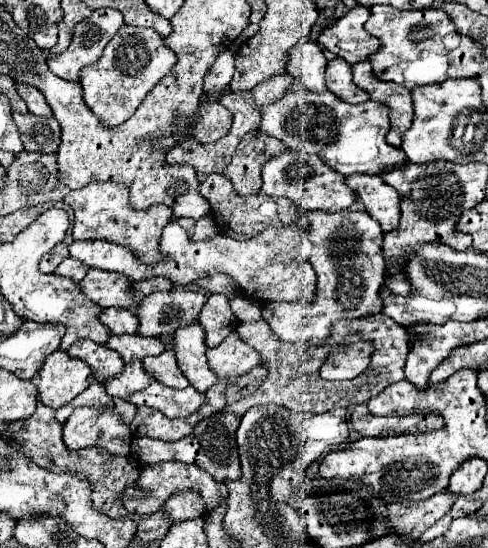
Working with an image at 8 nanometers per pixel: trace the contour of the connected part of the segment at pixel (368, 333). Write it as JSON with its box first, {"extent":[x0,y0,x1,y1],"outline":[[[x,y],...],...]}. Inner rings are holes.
{"extent":[223,313,409,417],"outline":[[[385,313],[345,321],[343,325],[345,325],[345,331],[339,331],[339,329],[335,331],[333,345],[329,343],[327,347],[301,347],[301,345],[295,345],[295,343],[281,341],[271,329],[267,329],[269,327],[267,321],[241,323],[237,327],[239,337],[261,355],[261,359],[265,361],[263,367],[269,369],[269,377],[265,379],[265,383],[255,393],[239,399],[233,405],[225,405],[223,411],[235,413],[237,417],[243,417],[245,411],[255,407],[255,405],[273,403],[273,405],[281,405],[289,411],[295,411],[295,413],[327,413],[327,411],[347,409],[349,405],[355,407],[359,403],[367,403],[371,397],[381,393],[387,385],[405,379],[403,367],[405,367],[409,345],[407,345],[407,331],[401,325],[397,325]],[[355,333],[363,339],[369,339],[369,343],[373,345],[371,363],[369,363],[367,371],[357,375],[355,379],[349,379],[349,381],[325,381],[325,379],[321,379],[319,377],[321,365],[327,361],[327,357],[333,351],[337,351],[341,347],[339,341],[345,341],[345,337],[355,335]]]}

